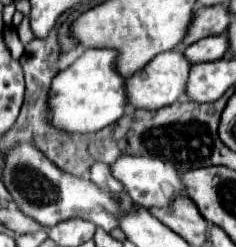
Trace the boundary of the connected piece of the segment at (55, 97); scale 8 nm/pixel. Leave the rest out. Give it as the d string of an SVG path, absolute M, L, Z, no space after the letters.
M86 50L72 66L52 80L48 104L54 126L60 126L60 130L66 132L98 132L124 116L128 106L126 80L116 68L116 58L116 50Z

